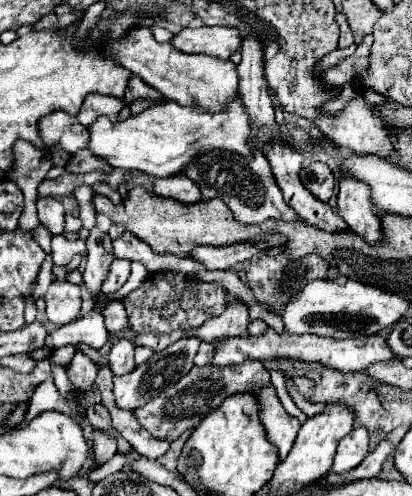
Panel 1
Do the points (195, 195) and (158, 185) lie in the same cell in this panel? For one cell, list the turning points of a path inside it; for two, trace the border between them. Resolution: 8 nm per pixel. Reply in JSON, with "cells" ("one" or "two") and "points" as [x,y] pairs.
{"cells":"one","points":[[174,191]]}

